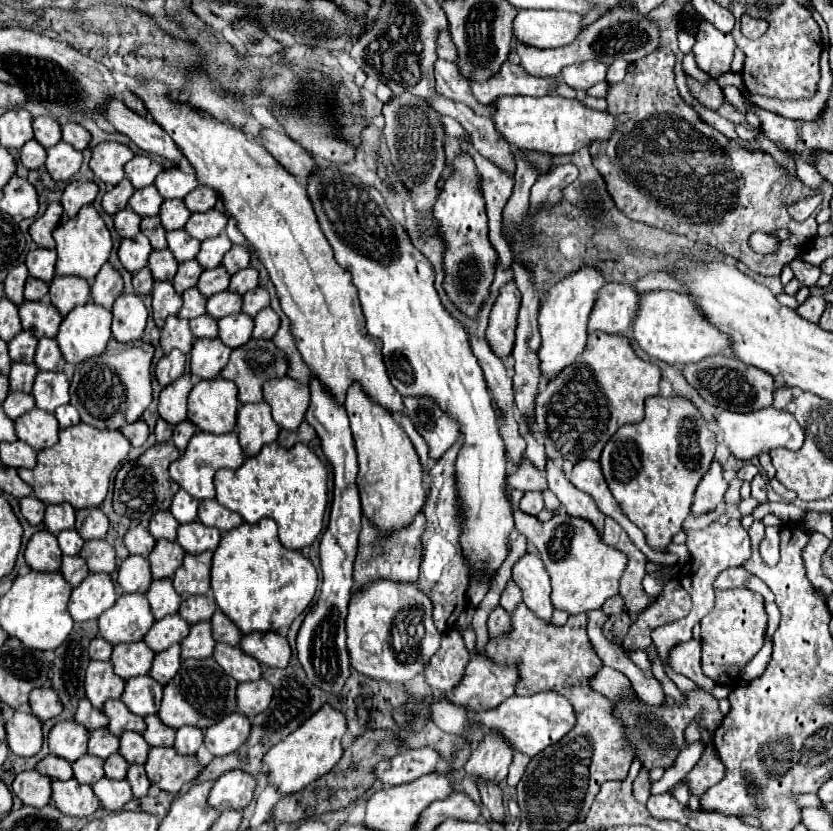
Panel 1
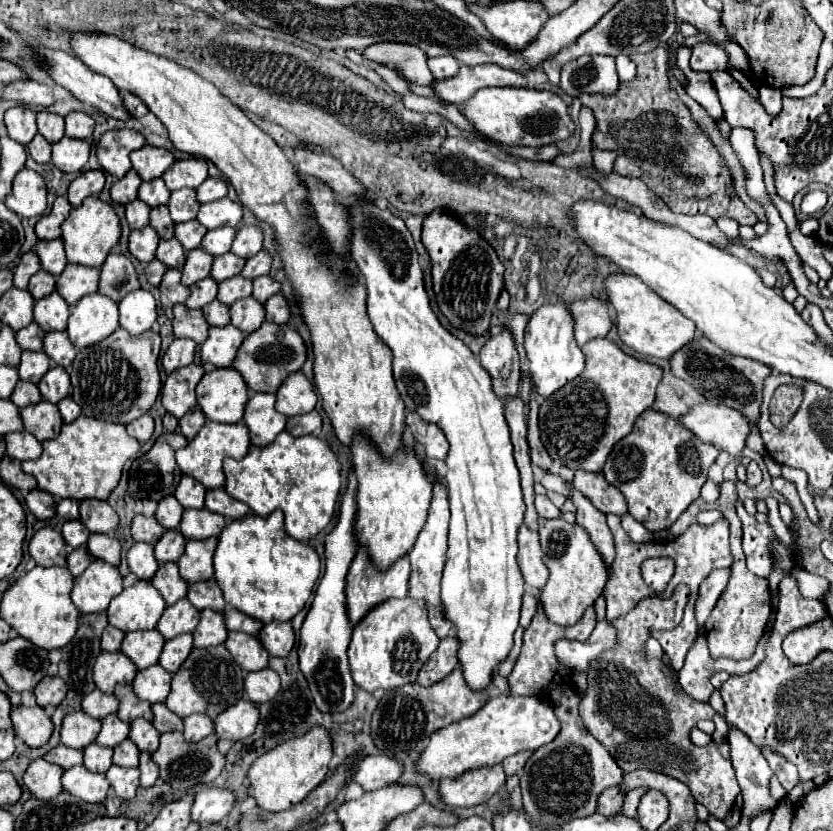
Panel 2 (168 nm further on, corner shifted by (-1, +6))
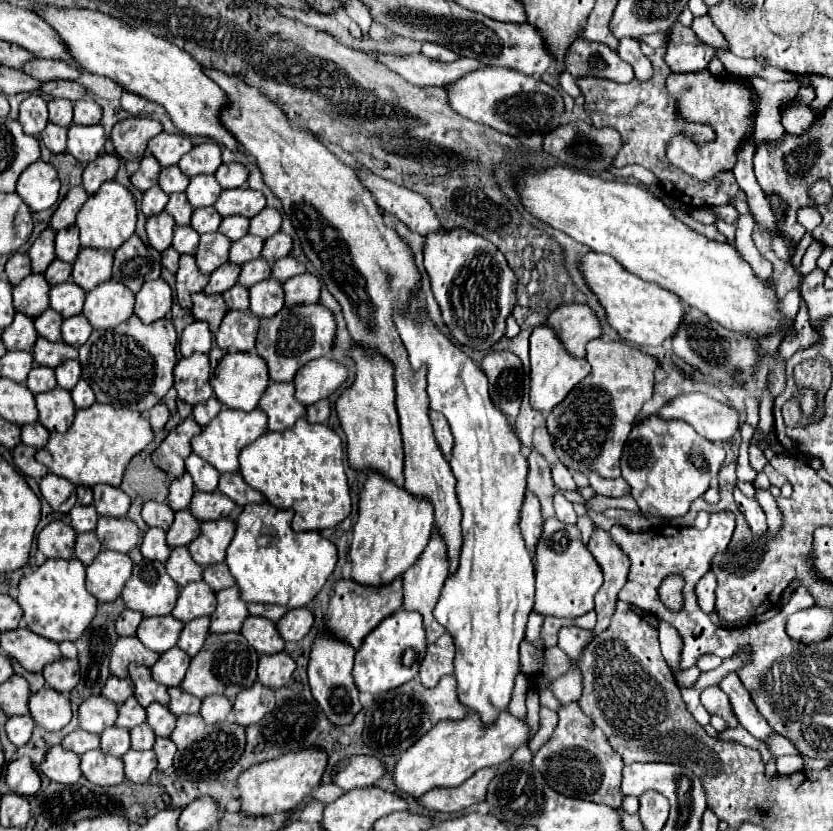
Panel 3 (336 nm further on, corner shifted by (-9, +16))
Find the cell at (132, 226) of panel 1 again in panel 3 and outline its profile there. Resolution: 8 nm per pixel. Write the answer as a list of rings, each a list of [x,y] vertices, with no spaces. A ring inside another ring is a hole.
[[[159,186],[149,188],[149,190],[143,194],[143,200],[141,200],[141,212],[143,212],[147,218],[153,216],[153,214],[159,214],[159,212],[163,212],[167,200],[169,200],[169,196],[167,196]]]

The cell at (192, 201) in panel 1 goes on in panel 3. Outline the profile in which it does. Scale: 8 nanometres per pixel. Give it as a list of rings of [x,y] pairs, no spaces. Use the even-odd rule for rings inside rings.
[[[221,164],[215,172],[215,178],[221,188],[239,188],[247,180],[247,168],[241,164]]]

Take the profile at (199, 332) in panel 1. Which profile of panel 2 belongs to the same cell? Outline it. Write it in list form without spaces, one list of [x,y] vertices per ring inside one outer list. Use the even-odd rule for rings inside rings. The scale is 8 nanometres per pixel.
[[[219,300],[207,304],[203,308],[205,318],[209,322],[209,326],[227,326],[231,322],[231,314],[229,314],[229,306],[221,306]]]

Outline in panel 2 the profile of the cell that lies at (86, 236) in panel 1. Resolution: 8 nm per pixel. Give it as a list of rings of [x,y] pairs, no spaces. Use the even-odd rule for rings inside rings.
[[[89,196],[83,200],[83,204],[79,208],[73,208],[69,218],[63,222],[61,226],[63,230],[63,242],[65,242],[65,252],[67,252],[67,260],[87,260],[87,262],[77,262],[83,266],[95,266],[99,268],[109,250],[119,242],[121,238],[121,224],[119,224],[119,216],[115,214],[113,206],[109,202],[103,202],[99,196]]]

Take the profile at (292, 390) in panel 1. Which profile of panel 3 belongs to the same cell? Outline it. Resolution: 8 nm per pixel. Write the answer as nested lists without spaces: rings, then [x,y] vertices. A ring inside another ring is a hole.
[[[315,358],[295,374],[295,398],[303,404],[315,404],[337,390],[347,378],[345,366],[329,358]]]

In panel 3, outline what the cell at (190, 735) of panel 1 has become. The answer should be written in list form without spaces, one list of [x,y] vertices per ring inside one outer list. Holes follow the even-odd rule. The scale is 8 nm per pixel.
[[[209,696],[201,702],[201,712],[199,714],[203,716],[205,724],[223,722],[231,714],[231,700],[227,700],[225,696]]]

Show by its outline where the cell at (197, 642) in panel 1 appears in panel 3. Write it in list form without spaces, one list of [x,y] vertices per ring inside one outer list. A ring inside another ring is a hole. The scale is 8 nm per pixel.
[[[233,586],[217,594],[217,610],[211,614],[211,634],[239,632],[243,620],[249,616],[247,604],[239,598],[239,588]]]

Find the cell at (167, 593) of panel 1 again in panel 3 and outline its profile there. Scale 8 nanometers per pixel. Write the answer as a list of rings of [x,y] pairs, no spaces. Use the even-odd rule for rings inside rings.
[[[173,548],[165,566],[167,566],[167,574],[175,580],[179,588],[183,588],[189,582],[201,580],[201,574],[203,574],[203,568],[193,562],[187,548]]]

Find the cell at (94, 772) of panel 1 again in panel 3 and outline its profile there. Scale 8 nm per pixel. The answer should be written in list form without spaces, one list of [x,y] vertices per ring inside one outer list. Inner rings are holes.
[[[111,726],[101,734],[101,750],[105,754],[121,758],[129,750],[129,730]]]

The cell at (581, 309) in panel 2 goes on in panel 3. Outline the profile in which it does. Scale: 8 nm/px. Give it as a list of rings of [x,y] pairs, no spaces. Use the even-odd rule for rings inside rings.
[[[561,304],[547,318],[551,328],[557,328],[559,338],[573,356],[585,356],[585,344],[601,336],[599,316],[589,304]]]

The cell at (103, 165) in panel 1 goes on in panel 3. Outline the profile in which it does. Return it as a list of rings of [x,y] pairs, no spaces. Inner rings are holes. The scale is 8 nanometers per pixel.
[[[131,116],[117,122],[111,130],[115,154],[125,162],[141,160],[147,150],[147,140],[161,134],[161,122],[147,116]]]

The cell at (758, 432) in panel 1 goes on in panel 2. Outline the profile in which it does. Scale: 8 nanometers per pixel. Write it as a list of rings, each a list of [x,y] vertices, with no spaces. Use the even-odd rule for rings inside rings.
[[[697,404],[689,408],[687,414],[679,416],[679,422],[701,442],[713,444],[731,456],[741,456],[749,436],[747,418],[723,404]]]

